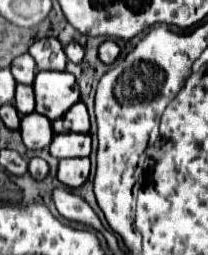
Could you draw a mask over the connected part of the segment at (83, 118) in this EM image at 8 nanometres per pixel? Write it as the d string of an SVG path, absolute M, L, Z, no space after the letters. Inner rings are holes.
M77 102L73 104L65 114L63 118L51 122L53 124L53 132L61 134L61 132L81 132L81 134L87 134L89 132L89 114L87 114L87 108L83 102Z

